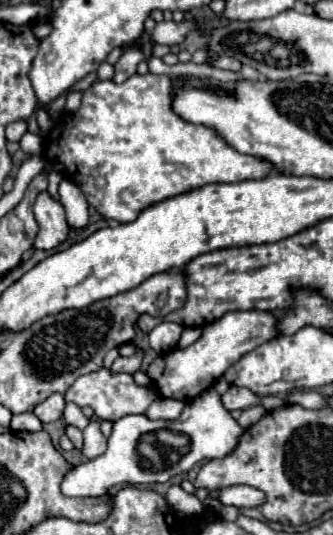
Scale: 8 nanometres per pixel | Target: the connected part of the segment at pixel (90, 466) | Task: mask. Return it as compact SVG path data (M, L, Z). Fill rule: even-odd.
M206 389L200 397L186 403L182 415L174 421L150 421L144 415L128 415L114 423L108 449L100 457L76 465L62 481L62 493L70 497L100 497L116 485L164 483L178 473L188 471L202 459L220 459L236 449L244 427L224 409L216 389ZM174 437L184 437L186 445L174 445Z

